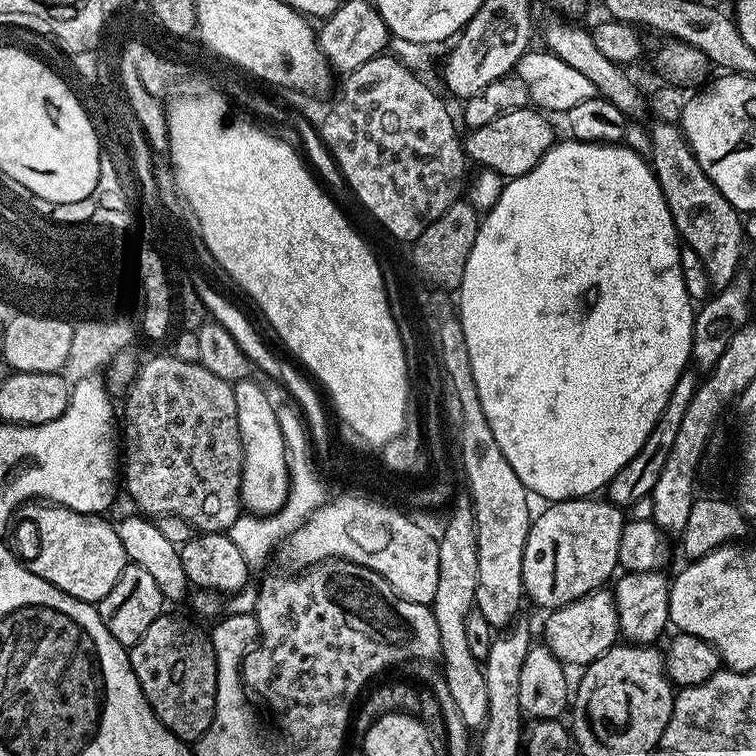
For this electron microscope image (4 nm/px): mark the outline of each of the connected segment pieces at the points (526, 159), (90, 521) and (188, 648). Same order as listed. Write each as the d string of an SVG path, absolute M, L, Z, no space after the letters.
M530 106L504 112L486 126L471 129L468 136L463 137L465 157L481 169L490 168L503 178L520 177L532 170L556 142L557 136L549 120L545 113Z
M29 502L19 509L21 524L15 525L16 540L20 543L19 559L28 565L30 571L38 574L38 578L58 586L58 590L85 600L87 604L99 605L100 600L114 590L114 582L118 582L122 570L130 563L126 550L122 550L122 538L118 538L116 524L104 519L108 518L90 512L75 512L58 504Z
M161 614L138 643L131 645L128 657L134 674L156 717L185 742L195 742L210 726L216 705L216 655L209 633L195 628L180 616Z

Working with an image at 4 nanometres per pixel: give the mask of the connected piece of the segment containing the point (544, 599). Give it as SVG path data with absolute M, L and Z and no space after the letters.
M577 498L575 500L557 500L547 505L548 509L544 513L537 515L532 522L532 528L528 531L526 538L526 550L522 554L522 582L524 583L524 595L528 600L532 599L538 607L543 610L551 610L553 608L561 608L570 602L574 602L578 598L582 598L586 594L603 589L608 579L613 579L612 571L618 568L618 538L622 538L622 530L626 523L625 509L613 504L607 498Z

